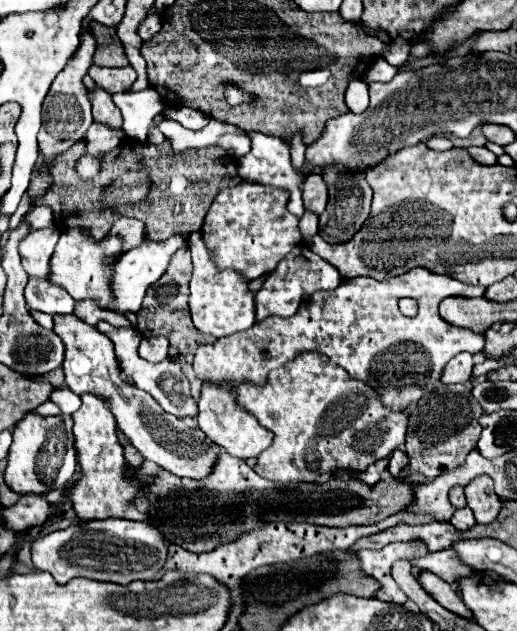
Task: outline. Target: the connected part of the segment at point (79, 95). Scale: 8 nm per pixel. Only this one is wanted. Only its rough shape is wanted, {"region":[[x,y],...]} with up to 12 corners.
{"region":[[91,30],[43,100],[39,150],[45,164],[29,184],[31,206],[51,186],[53,156],[93,124],[83,76]]}

